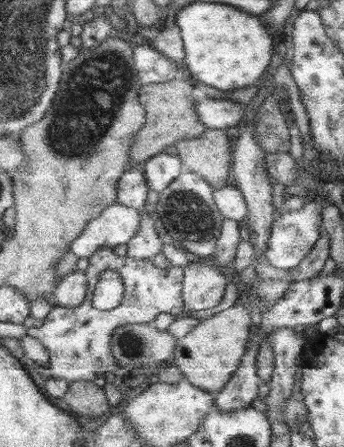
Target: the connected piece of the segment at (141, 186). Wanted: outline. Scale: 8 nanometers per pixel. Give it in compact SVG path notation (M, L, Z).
M131 165L127 173L120 179L118 202L122 205L142 210L148 201L148 189L151 187L142 171L143 165Z

